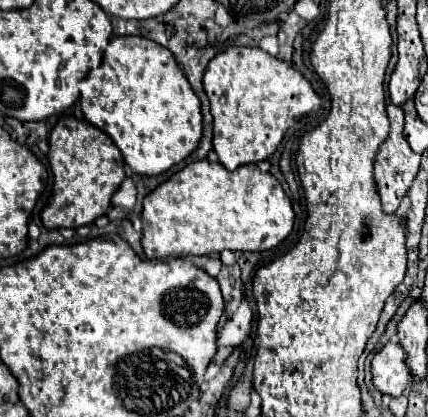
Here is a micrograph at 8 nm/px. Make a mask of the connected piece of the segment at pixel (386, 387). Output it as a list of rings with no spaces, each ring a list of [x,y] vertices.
[[[388,343],[374,355],[372,383],[382,395],[390,395],[390,397],[400,397],[406,391],[406,387],[412,383],[412,377],[408,377],[408,367],[404,365],[404,351],[398,349],[398,343]]]

